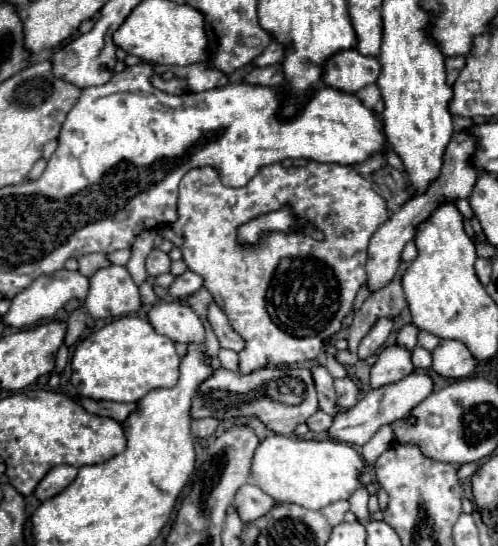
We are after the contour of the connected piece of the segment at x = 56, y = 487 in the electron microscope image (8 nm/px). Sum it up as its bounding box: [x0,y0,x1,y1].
[36,466,78,502]

